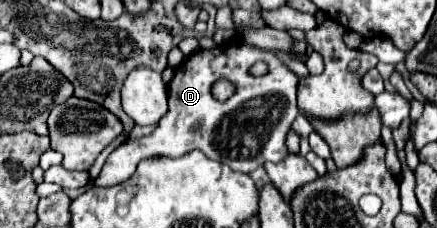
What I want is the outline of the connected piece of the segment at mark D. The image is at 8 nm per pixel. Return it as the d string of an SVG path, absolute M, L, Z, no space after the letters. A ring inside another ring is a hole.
M235 35L231 41L227 41L223 45L215 45L213 49L195 51L193 55L189 55L175 69L171 81L167 83L169 113L165 115L165 119L161 119L161 123L157 125L157 129L151 135L119 145L107 157L99 177L95 179L95 185L111 187L111 185L123 183L125 179L129 179L133 175L137 163L143 161L143 159L149 159L149 157L181 157L181 155L185 155L185 153L189 153L193 149L203 151L209 159L225 163L233 171L239 171L239 173L251 173L257 167L265 165L265 161L271 161L271 163L283 161L285 155L287 155L287 145L285 145L287 133L291 129L291 123L299 115L299 111L297 111L297 87L299 87L299 81L301 81L301 77L297 73L293 73L283 61L279 61L271 53L265 53L261 47L257 47L253 43L247 43L241 35ZM257 61L265 61L269 65L269 75L251 77L247 73L247 69ZM219 79L227 79L229 83L235 85L235 93L227 101L217 101L213 97L213 93L211 93L213 83L219 81Z

